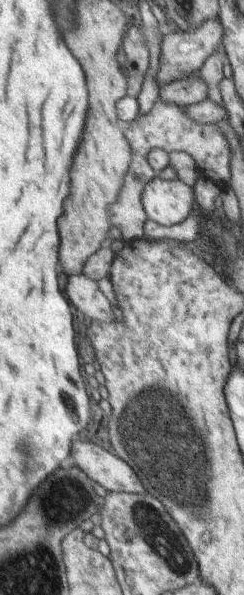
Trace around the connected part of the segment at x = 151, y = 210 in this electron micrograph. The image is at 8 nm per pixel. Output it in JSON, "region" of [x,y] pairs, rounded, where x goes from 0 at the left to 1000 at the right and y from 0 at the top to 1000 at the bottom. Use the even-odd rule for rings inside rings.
{"region":[[[639,292],[590,314],[590,360],[611,370],[693,382],[758,370],[787,356],[795,324],[742,303],[680,303]]]}

